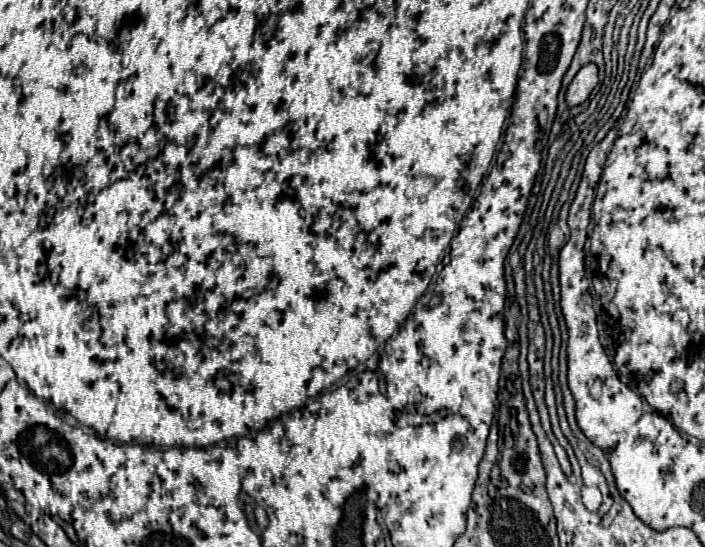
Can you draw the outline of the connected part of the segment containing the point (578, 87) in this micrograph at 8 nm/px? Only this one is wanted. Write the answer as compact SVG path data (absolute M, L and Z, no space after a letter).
M594 63L584 65L584 67L576 73L576 77L572 79L572 83L570 83L568 91L566 91L566 103L568 103L570 107L580 105L582 101L588 99L590 91L596 87L596 83L598 83L598 69L596 69L596 65L594 65Z

